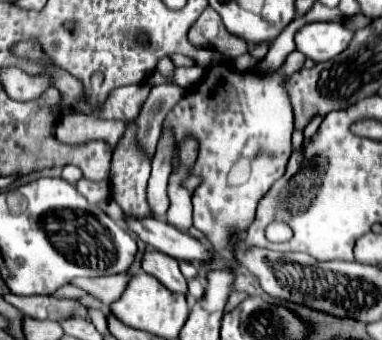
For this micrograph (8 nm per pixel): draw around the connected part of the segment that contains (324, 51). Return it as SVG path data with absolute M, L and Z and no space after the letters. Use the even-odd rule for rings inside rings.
M312 22L296 32L296 48L314 62L336 58L350 46L354 32L340 22Z

